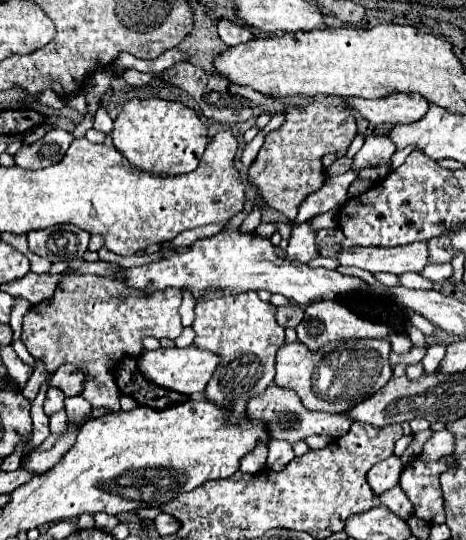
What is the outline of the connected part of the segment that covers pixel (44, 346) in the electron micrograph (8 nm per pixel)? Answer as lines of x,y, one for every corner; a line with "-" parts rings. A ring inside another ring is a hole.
67,268
61,274
53,298
29,306
23,316
21,340
27,350
43,362
47,372
55,372
67,362
75,364
85,374
83,398
89,400
93,408
119,412
121,390
113,376
115,366
125,356
141,356
143,338
147,336
175,340
183,330
179,306
181,292
177,288
139,292
125,284
125,278
77,274
73,268

